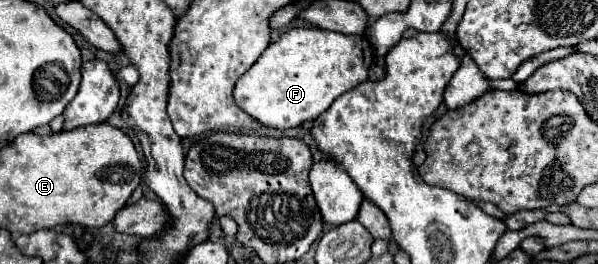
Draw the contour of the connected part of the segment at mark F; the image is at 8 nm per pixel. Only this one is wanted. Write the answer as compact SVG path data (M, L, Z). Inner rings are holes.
M315 26L291 28L277 42L271 42L269 48L261 54L261 58L239 78L239 82L235 84L235 102L249 116L257 118L263 126L277 130L295 128L307 120L315 120L331 106L331 102L337 96L367 80L367 70L371 62L373 62L373 48L369 40L361 36L345 36Z

